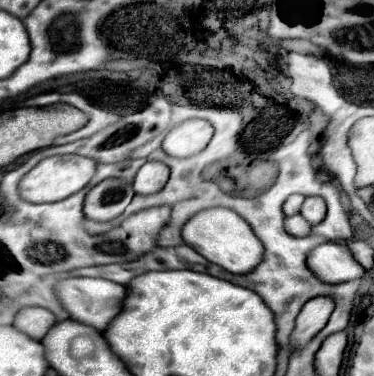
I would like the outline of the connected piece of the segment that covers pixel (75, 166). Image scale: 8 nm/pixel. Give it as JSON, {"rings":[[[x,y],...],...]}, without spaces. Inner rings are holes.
{"rings":[[[55,155],[55,157],[47,157],[43,161],[39,161],[29,173],[23,175],[23,179],[17,185],[19,197],[29,201],[29,203],[53,203],[53,201],[61,201],[69,195],[73,195],[75,191],[83,189],[89,179],[95,173],[95,161],[89,157],[81,157],[81,155]]]}

